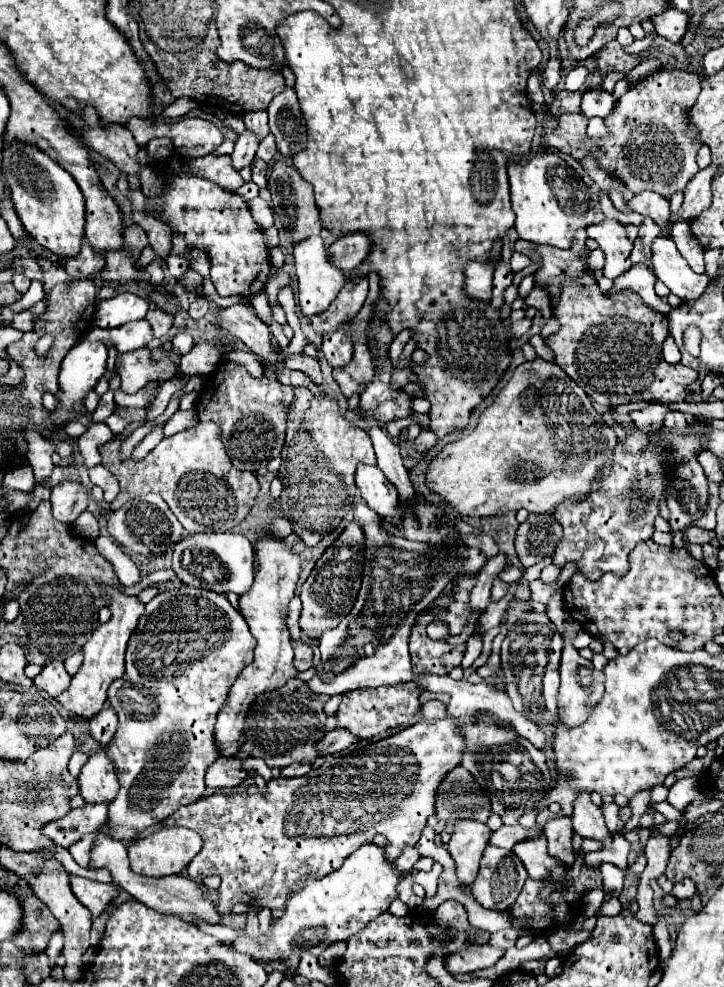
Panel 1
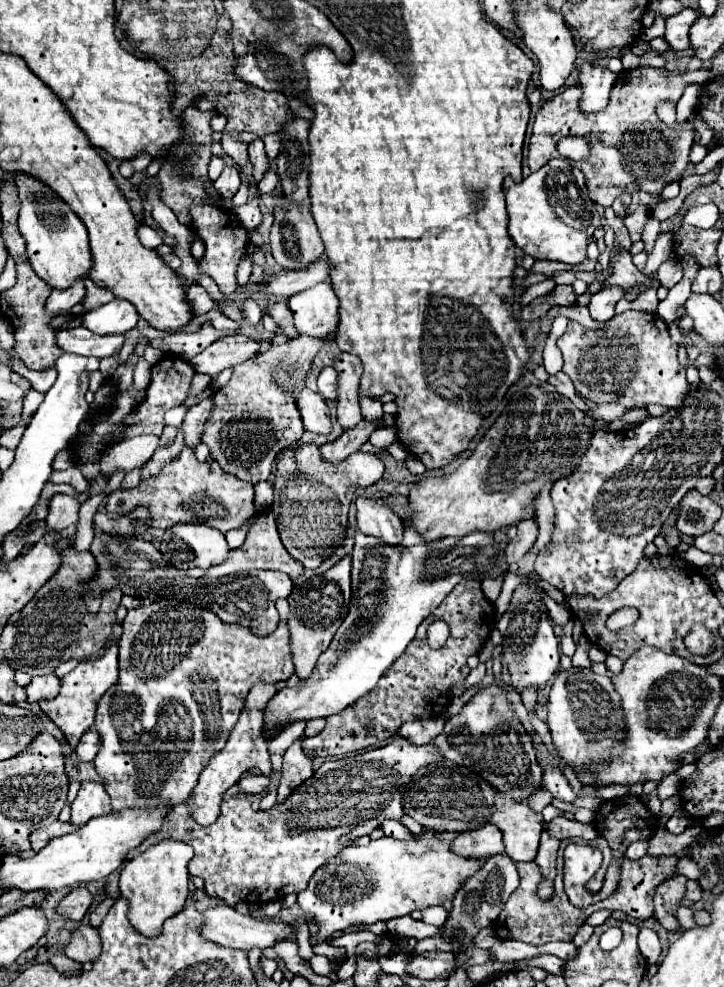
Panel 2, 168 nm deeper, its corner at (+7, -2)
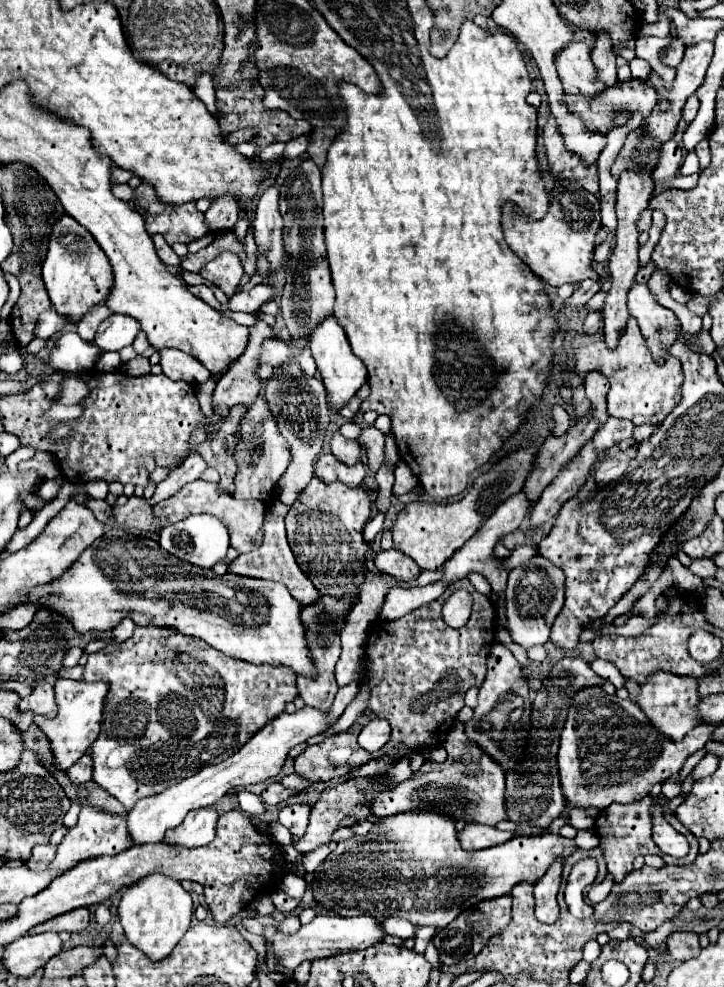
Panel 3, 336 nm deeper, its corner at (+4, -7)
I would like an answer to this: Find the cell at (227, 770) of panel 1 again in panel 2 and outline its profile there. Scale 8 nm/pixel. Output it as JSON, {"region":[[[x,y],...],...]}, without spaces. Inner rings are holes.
{"region":[[[263,774],[261,776],[243,776],[237,784],[249,794],[263,794],[267,790],[267,786],[271,784],[271,780]]]}

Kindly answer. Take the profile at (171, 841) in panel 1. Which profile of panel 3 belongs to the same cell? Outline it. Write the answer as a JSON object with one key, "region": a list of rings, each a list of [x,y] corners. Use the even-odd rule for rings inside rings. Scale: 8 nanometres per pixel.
{"region":[[[154,871],[136,881],[134,885],[128,885],[122,891],[118,905],[118,917],[124,935],[136,949],[146,953],[152,961],[164,959],[166,955],[172,953],[176,943],[188,931],[192,915],[194,915],[194,903],[190,893],[182,887],[180,881],[164,875],[162,871]]]}

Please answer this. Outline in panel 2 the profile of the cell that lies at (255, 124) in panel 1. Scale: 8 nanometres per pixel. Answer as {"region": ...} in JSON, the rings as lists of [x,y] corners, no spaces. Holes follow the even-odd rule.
{"region":[[[255,140],[249,144],[249,160],[253,164],[253,180],[255,184],[259,184],[265,172],[269,170],[269,158],[263,150],[263,140]]]}

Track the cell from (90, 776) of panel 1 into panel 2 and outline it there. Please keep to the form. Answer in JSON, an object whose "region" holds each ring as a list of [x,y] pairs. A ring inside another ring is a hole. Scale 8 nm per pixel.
{"region":[[[83,782],[81,790],[71,806],[71,824],[85,826],[95,816],[111,814],[111,802],[105,788],[97,782]]]}

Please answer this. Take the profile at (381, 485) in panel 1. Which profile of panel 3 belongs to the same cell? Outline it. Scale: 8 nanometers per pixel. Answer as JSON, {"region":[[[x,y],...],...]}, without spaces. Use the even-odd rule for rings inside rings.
{"region":[[[380,549],[374,553],[374,565],[378,567],[380,573],[388,573],[400,581],[410,581],[414,577],[420,575],[420,567],[414,563],[414,559],[410,561],[408,555],[404,555],[398,549]]]}

